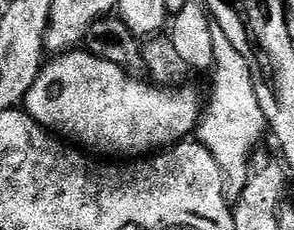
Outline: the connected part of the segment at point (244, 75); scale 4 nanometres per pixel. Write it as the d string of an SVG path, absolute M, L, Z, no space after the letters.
M214 25L211 31L215 47L212 68L214 88L210 91L210 99L208 95L202 118L198 120L196 139L210 150L212 157L216 157L216 165L220 165L222 170L226 198L236 201L244 193L244 185L250 176L252 156L268 128L264 109L260 109L260 101L256 98L256 85L248 69L248 61L236 53L232 41L224 37L224 29Z

